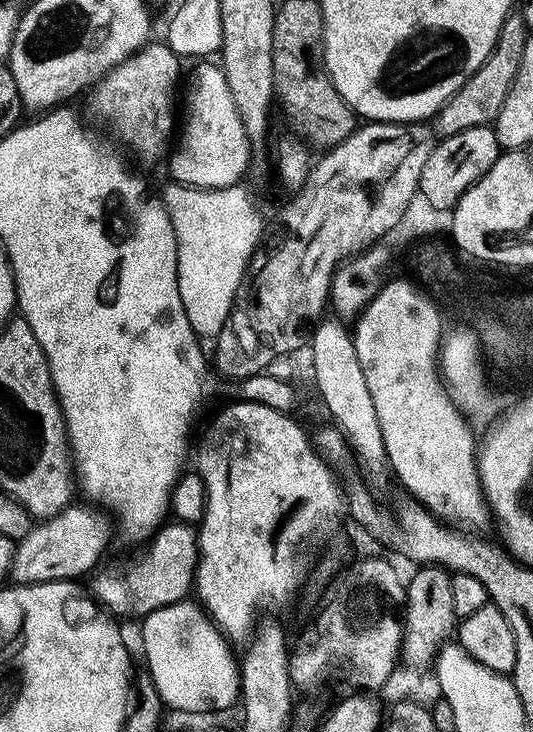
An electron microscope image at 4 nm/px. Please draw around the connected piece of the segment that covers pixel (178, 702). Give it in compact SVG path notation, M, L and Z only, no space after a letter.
M188 603L167 604L143 617L144 656L152 675L151 687L160 695L161 705L169 704L180 712L228 708L241 695L237 657L232 657L229 641L204 608Z

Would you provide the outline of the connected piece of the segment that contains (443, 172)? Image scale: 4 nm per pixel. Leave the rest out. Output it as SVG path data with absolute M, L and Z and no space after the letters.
M495 127L471 128L445 136L435 145L422 169L419 193L430 198L432 206L439 210L451 210L460 197L488 173L500 155L502 149L496 140Z

